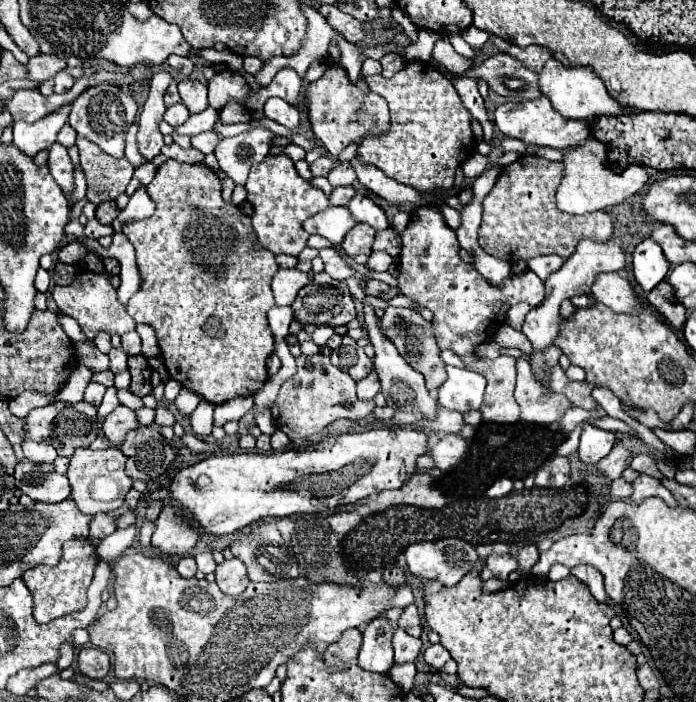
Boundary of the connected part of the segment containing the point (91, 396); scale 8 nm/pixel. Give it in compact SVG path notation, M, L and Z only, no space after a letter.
M90 382L90 384L88 384L88 388L86 388L86 392L84 392L84 400L86 400L86 402L90 402L90 404L94 404L94 406L100 406L104 392L106 392L106 386Z

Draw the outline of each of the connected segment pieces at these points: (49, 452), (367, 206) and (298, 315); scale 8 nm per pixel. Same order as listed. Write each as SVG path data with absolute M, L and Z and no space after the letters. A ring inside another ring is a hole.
M24 442L24 460L28 462L36 462L36 464L52 464L56 460L56 450L52 448L52 444L48 442Z
M356 194L356 196L350 200L348 210L350 210L350 214L354 216L356 222L370 224L376 232L388 228L388 220L386 220L384 212L382 212L370 198L366 198L366 196Z
M344 282L338 286L304 286L294 304L294 320L314 326L342 326L356 318L354 300Z

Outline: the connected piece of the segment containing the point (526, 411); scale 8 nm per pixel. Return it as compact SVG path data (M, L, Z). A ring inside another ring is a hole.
M524 357L516 360L516 392L514 398L520 406L520 422L532 424L550 424L556 422L560 412L570 406L570 402L562 394L554 394L544 390L530 374L530 364Z

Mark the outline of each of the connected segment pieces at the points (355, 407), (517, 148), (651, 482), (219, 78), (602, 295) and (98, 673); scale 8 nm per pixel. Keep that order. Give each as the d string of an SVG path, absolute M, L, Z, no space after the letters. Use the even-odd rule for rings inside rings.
M324 354L316 356L300 356L296 360L296 374L288 378L280 394L276 398L276 404L272 408L272 418L278 430L282 430L290 440L302 440L312 434L322 432L330 422L338 418L350 418L360 420L366 418L374 408L374 400L354 400L352 402L352 378L332 366L330 358Z
M504 138L504 140L500 140L498 146L500 146L502 152L518 152L518 154L522 154L522 152L526 150L526 144L524 144L524 142L520 142L520 140L512 140L512 138Z
M640 474L640 476L632 482L632 488L634 488L634 492L632 492L630 500L636 502L636 504L642 502L642 500L646 500L646 498L650 498L650 496L658 496L658 498L662 498L668 506L678 506L676 500L674 500L674 496L672 496L672 492L666 490L666 488L660 484L660 480L656 480L656 478L652 478L652 476Z
M222 70L216 72L216 76L208 82L208 98L210 106L218 110L224 108L230 100L238 102L240 106L246 106L246 102L250 100L250 86L240 72Z
M618 272L600 274L592 286L594 298L598 298L602 304L612 308L614 312L626 312L626 314L642 314L642 306L638 304L638 298L632 290L632 284L622 278Z
M84 646L78 652L78 670L86 678L102 680L110 670L108 654L96 646Z

